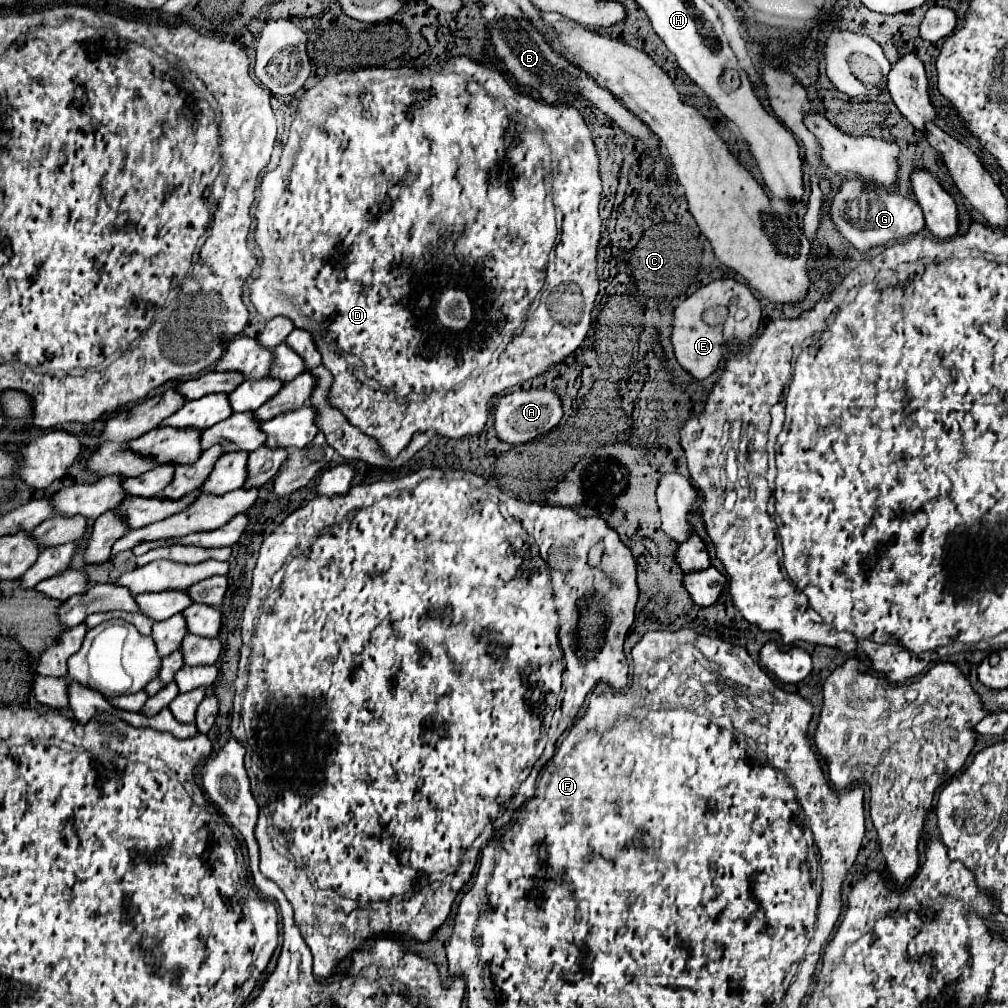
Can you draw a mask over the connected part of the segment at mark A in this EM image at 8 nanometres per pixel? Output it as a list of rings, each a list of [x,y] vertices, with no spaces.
[[[517,390],[505,396],[499,396],[493,404],[493,426],[497,432],[497,438],[507,444],[523,444],[533,440],[539,434],[549,432],[563,416],[559,396],[555,392],[543,392],[543,390]]]

